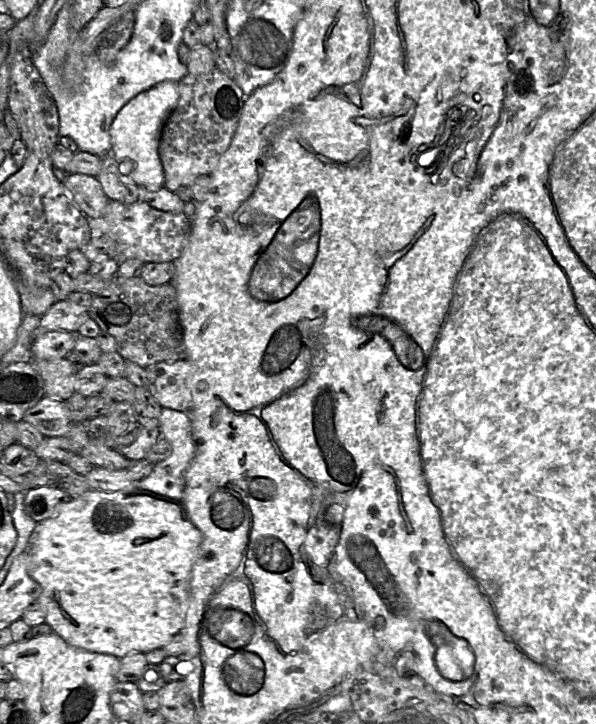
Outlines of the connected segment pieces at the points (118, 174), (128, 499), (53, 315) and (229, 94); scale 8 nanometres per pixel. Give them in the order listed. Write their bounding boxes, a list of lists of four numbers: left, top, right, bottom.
[[96,150,139,204],[28,487,202,659],[31,300,89,344],[159,67,246,192]]

